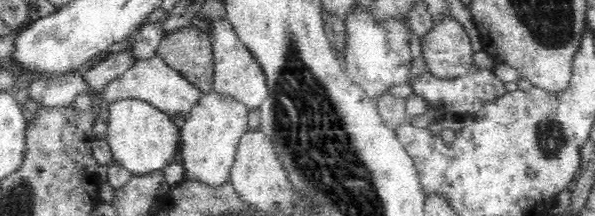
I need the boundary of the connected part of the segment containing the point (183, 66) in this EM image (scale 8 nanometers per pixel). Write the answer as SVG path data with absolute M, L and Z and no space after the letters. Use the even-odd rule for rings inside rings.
M188 23L166 32L156 53L201 93L213 89L211 43L200 27Z

